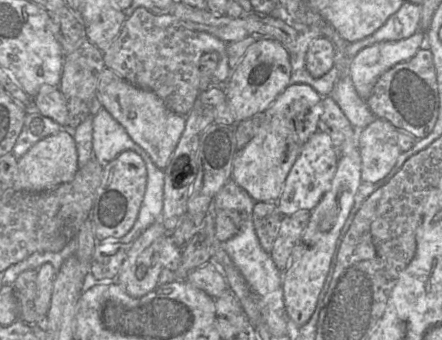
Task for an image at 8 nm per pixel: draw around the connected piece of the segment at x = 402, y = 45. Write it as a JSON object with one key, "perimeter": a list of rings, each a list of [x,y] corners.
{"perimeter":[[[417,31],[411,37],[395,42],[379,42],[359,51],[348,61],[348,74],[358,96],[367,100],[378,78],[398,63],[411,59],[426,42],[426,32]]]}

